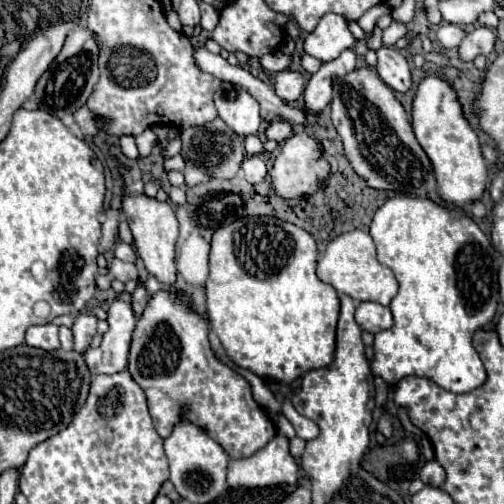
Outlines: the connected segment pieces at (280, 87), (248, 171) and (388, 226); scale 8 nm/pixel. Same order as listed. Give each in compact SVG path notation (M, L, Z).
M281 71L275 75L275 83L273 83L275 93L285 101L285 103L293 103L299 99L299 95L305 89L305 81L301 77L301 73L297 71Z
M253 155L253 157L247 157L241 165L243 169L243 175L249 183L261 183L265 177L267 177L267 165L265 161L259 157L259 155Z
M397 195L385 201L385 205L375 213L371 237L377 245L379 263L389 267L399 281L399 293L389 305L395 323L391 329L375 333L375 355L371 359L373 375L381 377L389 389L409 375L431 379L439 387L453 393L469 393L483 385L487 375L475 347L471 345L471 339L475 331L493 321L499 299L495 249L487 235L461 211L447 209L429 199Z

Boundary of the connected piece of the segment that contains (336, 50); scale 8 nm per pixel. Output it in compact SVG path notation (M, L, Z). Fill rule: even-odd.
M327 13L317 23L315 31L311 31L305 37L303 49L307 55L327 63L327 61L335 61L341 55L341 51L351 49L353 45L355 45L355 37L347 27L347 19L339 17L337 13Z

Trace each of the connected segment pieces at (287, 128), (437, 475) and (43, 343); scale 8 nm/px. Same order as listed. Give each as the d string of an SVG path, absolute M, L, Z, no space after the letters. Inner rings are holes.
M275 119L269 123L267 127L267 139L275 139L279 143L285 143L289 137L293 135L293 125L289 121L281 121L281 119Z
M427 461L421 467L421 481L431 487L441 487L445 481L445 471L437 461Z
M53 323L29 327L27 335L25 335L25 343L29 347L37 347L37 349L45 349L45 351L55 351L55 349L59 349L57 327Z

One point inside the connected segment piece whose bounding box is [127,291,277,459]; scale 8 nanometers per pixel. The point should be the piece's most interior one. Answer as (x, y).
(171, 360)

